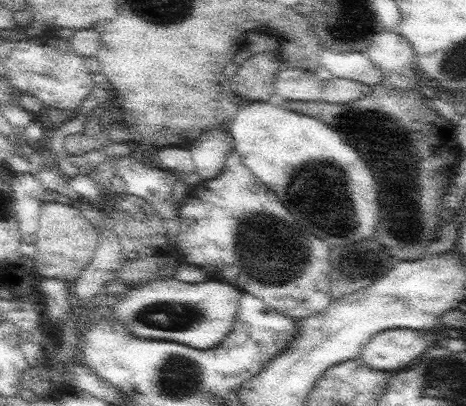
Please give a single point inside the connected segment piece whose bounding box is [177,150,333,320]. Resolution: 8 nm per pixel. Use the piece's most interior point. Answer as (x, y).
(233, 227)

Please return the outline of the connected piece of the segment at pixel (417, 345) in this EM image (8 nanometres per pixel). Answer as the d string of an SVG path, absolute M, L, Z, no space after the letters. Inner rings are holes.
M395 328L373 336L363 346L359 358L377 372L399 372L403 368L409 368L431 346L435 346L435 342L429 332Z

